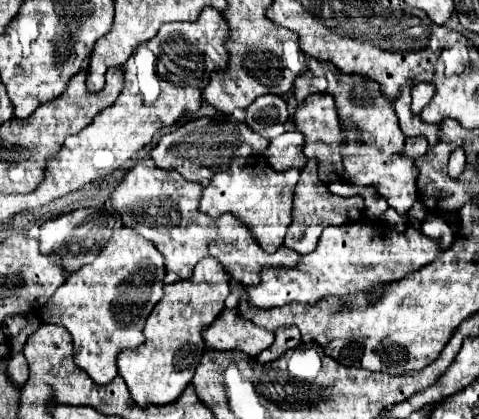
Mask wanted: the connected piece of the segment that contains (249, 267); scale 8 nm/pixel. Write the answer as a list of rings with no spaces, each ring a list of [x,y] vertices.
[[[152,159],[138,161],[112,193],[112,203],[124,225],[134,227],[140,235],[154,241],[166,257],[166,271],[174,271],[180,279],[188,279],[194,265],[204,257],[214,257],[224,265],[224,271],[238,283],[258,285],[264,267],[256,263],[256,237],[232,213],[214,219],[200,211],[204,187],[186,181],[176,171],[156,167]]]

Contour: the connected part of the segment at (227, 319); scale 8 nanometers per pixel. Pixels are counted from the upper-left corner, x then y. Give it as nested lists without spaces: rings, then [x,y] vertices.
[[[224,309],[208,329],[204,329],[204,345],[214,351],[236,351],[240,349],[248,357],[256,357],[260,351],[270,347],[274,333],[244,321],[236,309]]]

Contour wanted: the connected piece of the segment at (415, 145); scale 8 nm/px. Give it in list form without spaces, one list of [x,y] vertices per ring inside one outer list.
[[[406,137],[404,157],[420,157],[426,147],[426,137]]]

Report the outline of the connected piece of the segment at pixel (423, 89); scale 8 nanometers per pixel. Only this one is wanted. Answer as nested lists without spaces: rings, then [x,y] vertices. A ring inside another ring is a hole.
[[[420,83],[412,87],[412,111],[420,111],[434,95],[434,87],[428,83]]]

